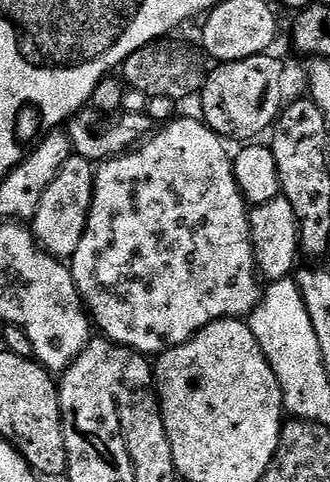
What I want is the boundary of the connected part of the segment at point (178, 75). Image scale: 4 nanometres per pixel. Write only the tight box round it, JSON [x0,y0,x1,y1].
[122,38,208,102]

